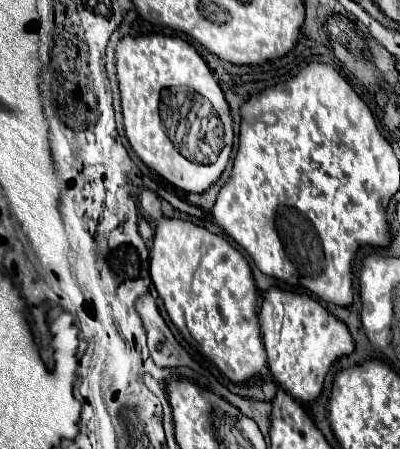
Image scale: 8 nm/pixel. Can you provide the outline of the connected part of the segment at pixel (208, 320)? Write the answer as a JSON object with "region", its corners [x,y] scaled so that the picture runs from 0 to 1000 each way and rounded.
{"region":[[[355,423],[350,463],[385,499],[375,619],[430,722],[465,762],[485,766],[580,851],[640,837],[665,811],[665,780],[645,722],[645,641],[615,575],[570,535],[505,503],[470,490],[410,486],[400,445],[380,423]]]}

